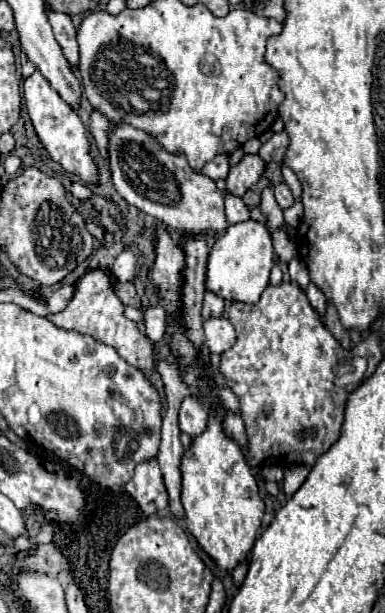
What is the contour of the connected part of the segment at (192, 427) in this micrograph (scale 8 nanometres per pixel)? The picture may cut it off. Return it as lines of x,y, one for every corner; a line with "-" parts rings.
186,396
180,404
180,412
178,412
178,424
180,424
180,430
190,434
190,436
196,436
204,430
206,426
206,408
202,406
200,400
196,400
194,396

